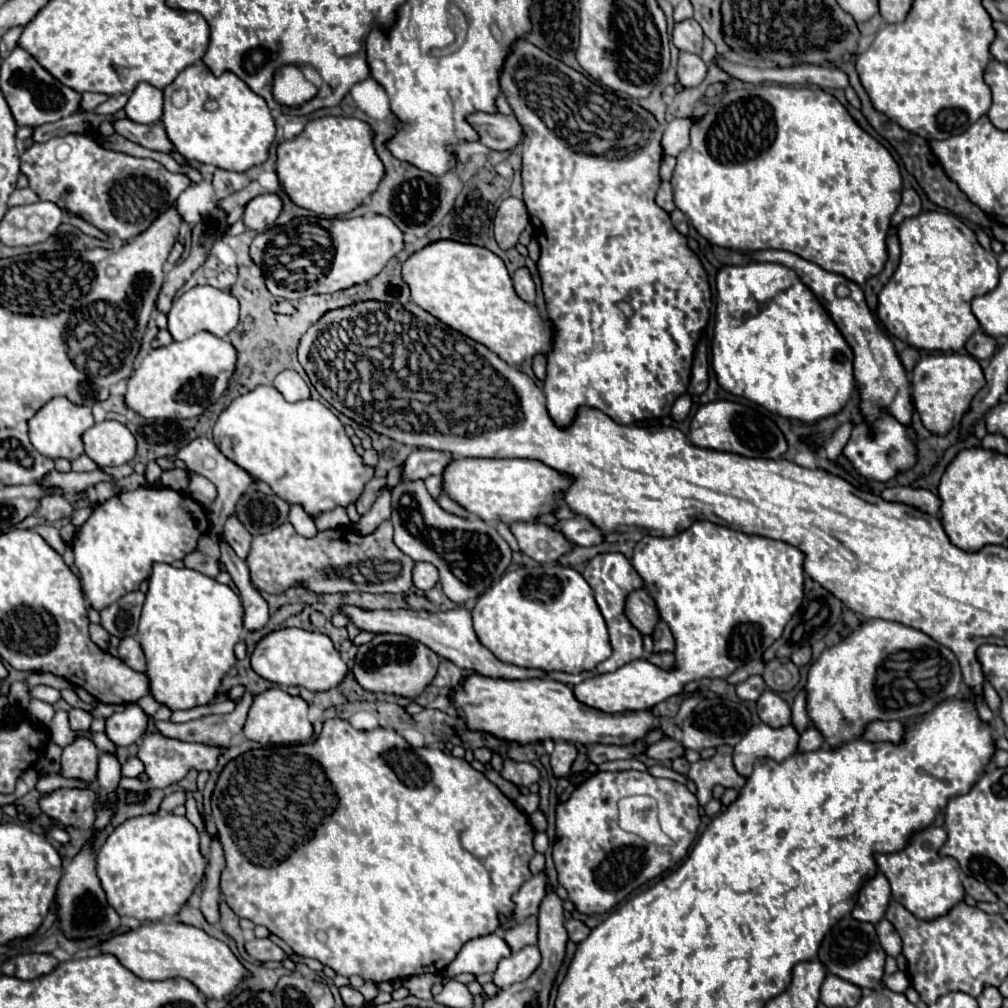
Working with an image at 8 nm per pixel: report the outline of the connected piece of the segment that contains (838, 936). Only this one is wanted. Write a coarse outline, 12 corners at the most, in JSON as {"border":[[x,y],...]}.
{"border":[[844,916],[822,940],[820,962],[874,988],[886,952],[868,922]]}

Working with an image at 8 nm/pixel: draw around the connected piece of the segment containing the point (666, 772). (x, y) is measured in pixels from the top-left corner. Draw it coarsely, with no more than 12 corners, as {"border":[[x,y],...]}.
{"border":[[654,765],[648,772],[656,778],[667,778],[685,785],[687,776],[672,769]]}

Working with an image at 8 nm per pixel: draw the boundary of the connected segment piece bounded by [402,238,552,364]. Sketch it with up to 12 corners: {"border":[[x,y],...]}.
{"border":[[454,240],[402,264],[412,300],[508,364],[552,348],[504,262]]}

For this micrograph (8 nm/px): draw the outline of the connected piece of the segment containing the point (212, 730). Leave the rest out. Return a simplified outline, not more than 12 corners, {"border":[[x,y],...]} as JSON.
{"border":[[252,696],[230,714],[186,724],[156,722],[156,730],[182,742],[210,742],[226,750],[242,732]]}

